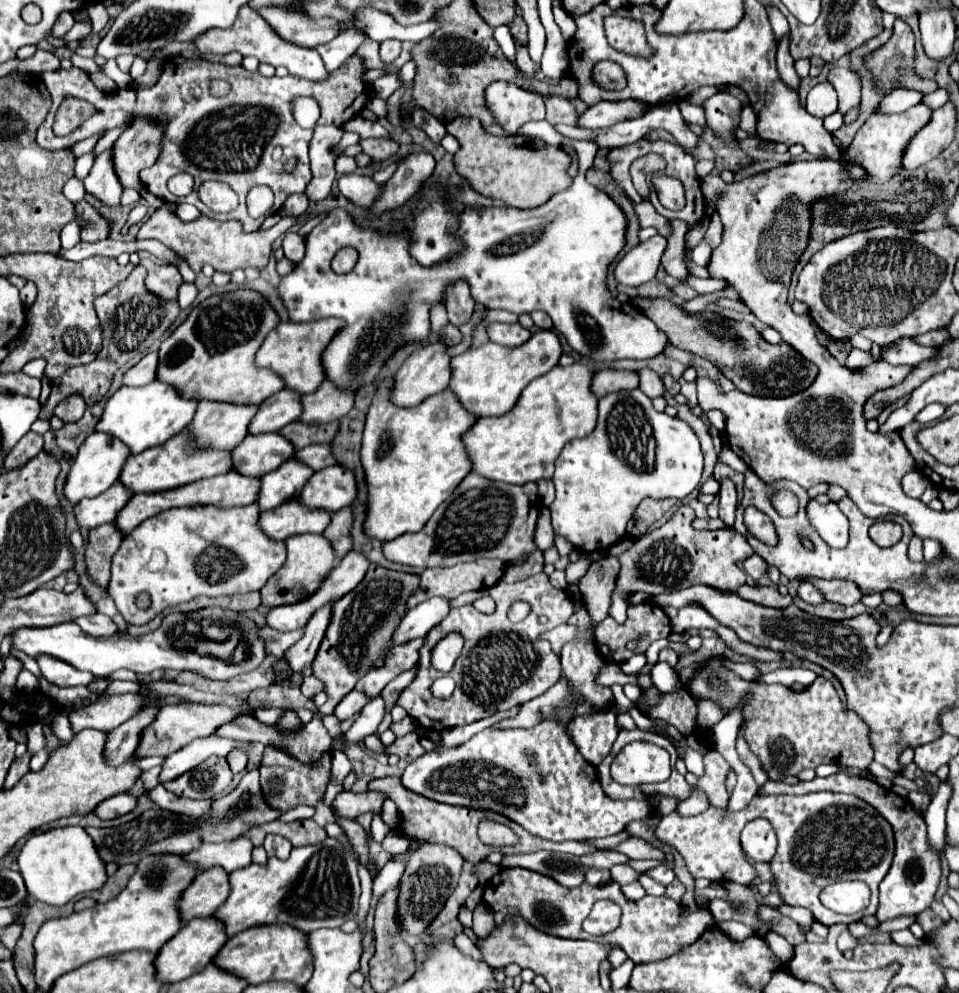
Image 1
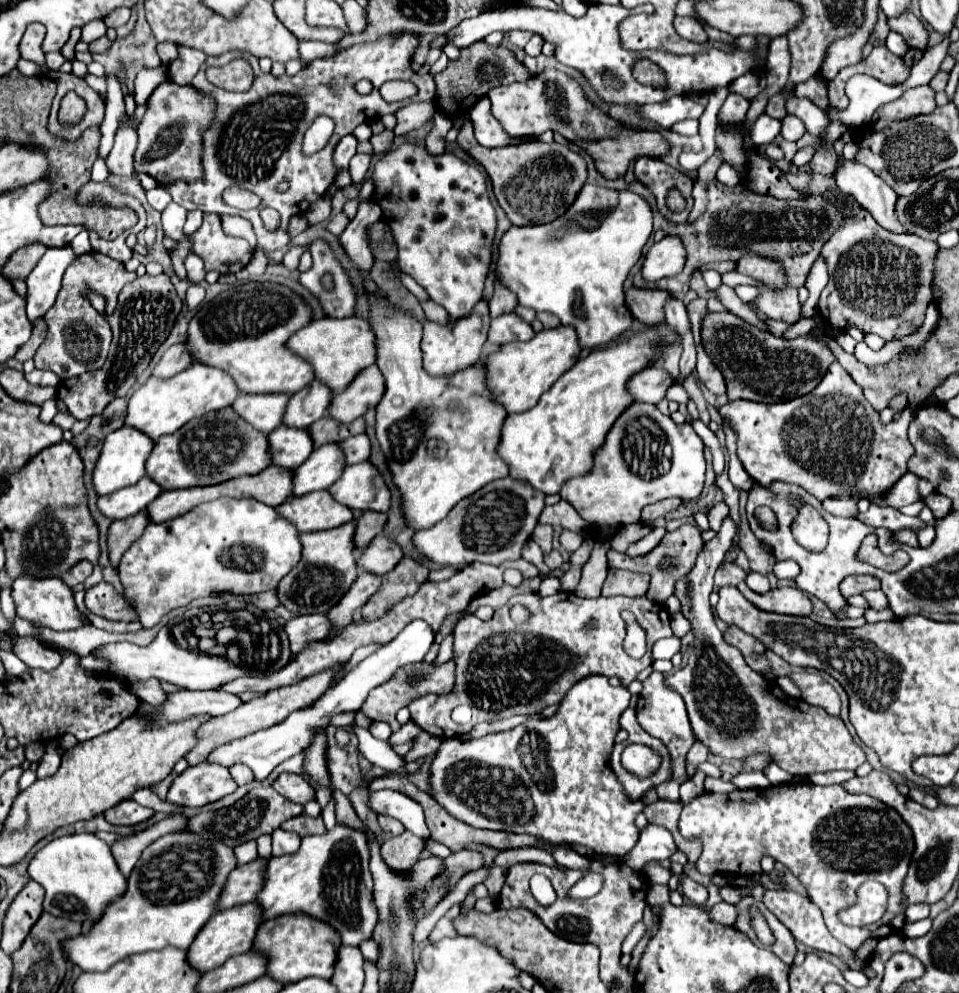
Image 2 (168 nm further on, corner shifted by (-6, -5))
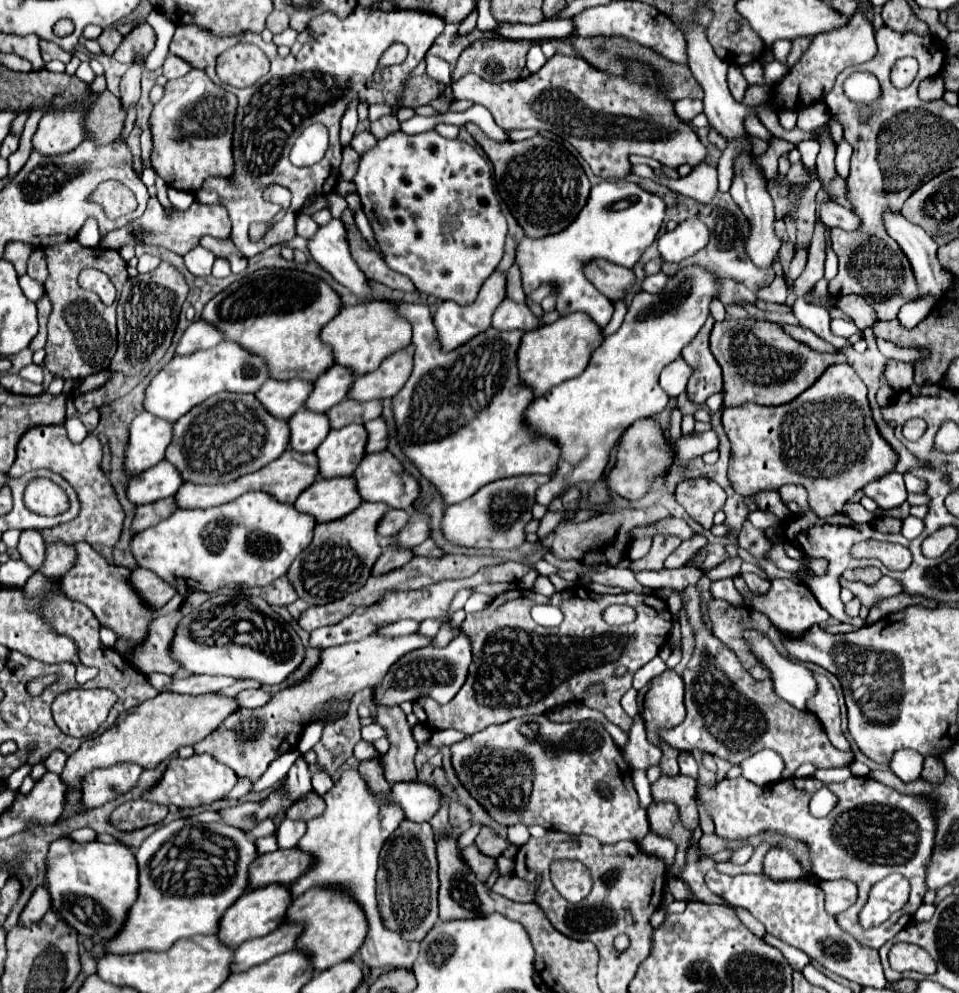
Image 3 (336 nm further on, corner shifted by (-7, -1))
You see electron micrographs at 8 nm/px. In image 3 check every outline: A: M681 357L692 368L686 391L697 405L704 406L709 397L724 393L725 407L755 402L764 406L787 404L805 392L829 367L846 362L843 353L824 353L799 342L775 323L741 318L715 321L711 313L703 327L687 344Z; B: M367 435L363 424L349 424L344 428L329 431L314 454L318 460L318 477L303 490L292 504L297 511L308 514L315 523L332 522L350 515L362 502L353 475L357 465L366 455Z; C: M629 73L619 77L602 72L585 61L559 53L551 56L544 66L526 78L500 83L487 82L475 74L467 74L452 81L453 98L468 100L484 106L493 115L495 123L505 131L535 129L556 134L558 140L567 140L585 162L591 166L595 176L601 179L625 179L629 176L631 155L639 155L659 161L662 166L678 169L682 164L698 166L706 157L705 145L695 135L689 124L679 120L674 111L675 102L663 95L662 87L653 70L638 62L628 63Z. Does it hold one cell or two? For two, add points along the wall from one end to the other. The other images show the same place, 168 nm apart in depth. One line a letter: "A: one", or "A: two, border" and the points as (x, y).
A: two, border (715, 321), (710, 329), (708, 342), (711, 354), (721, 371), (723, 392)
B: two, border (352, 475), (329, 478), (318, 477)
C: one

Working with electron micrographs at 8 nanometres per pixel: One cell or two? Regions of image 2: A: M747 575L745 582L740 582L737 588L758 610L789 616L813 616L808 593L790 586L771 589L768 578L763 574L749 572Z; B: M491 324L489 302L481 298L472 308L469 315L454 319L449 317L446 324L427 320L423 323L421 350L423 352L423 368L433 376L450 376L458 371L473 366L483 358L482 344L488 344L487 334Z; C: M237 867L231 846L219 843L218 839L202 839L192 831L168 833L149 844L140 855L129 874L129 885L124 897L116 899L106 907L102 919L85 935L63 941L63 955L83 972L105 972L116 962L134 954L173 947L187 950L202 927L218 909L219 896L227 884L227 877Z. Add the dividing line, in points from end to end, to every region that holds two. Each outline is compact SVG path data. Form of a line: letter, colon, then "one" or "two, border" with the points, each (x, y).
A: two, border (744, 583), (757, 593), (764, 593), (770, 589)
B: one
C: one

